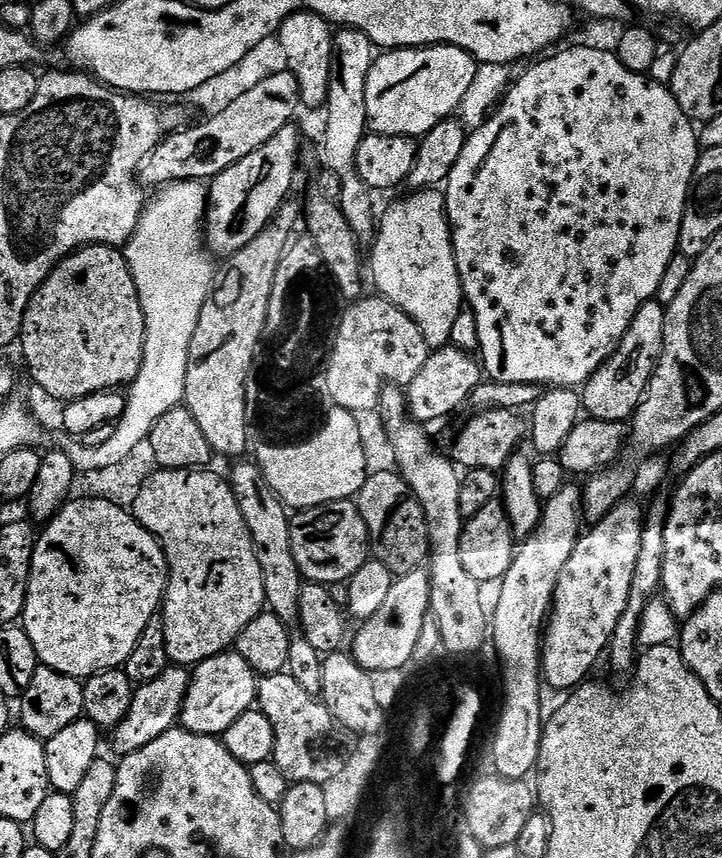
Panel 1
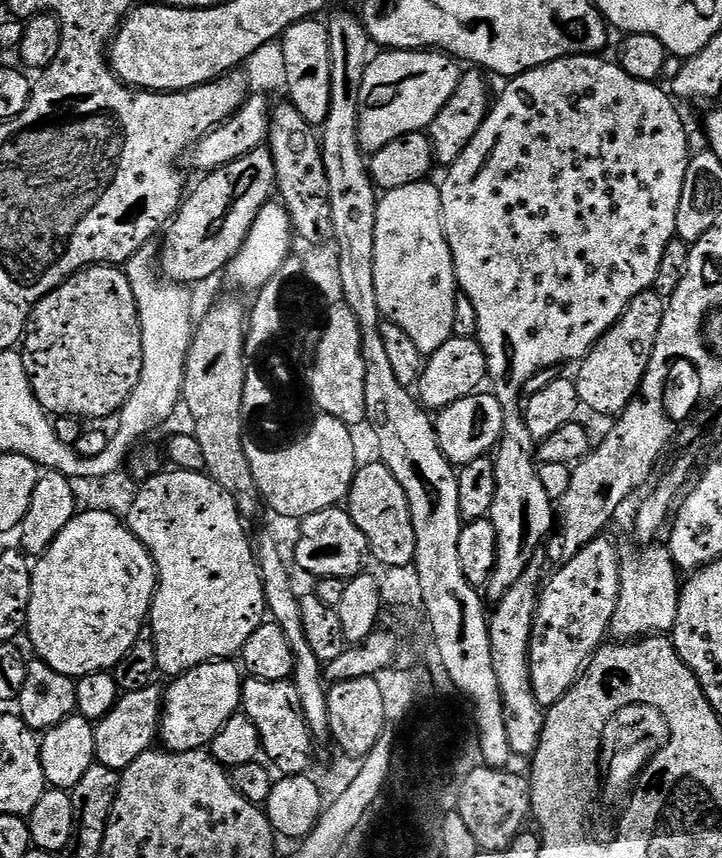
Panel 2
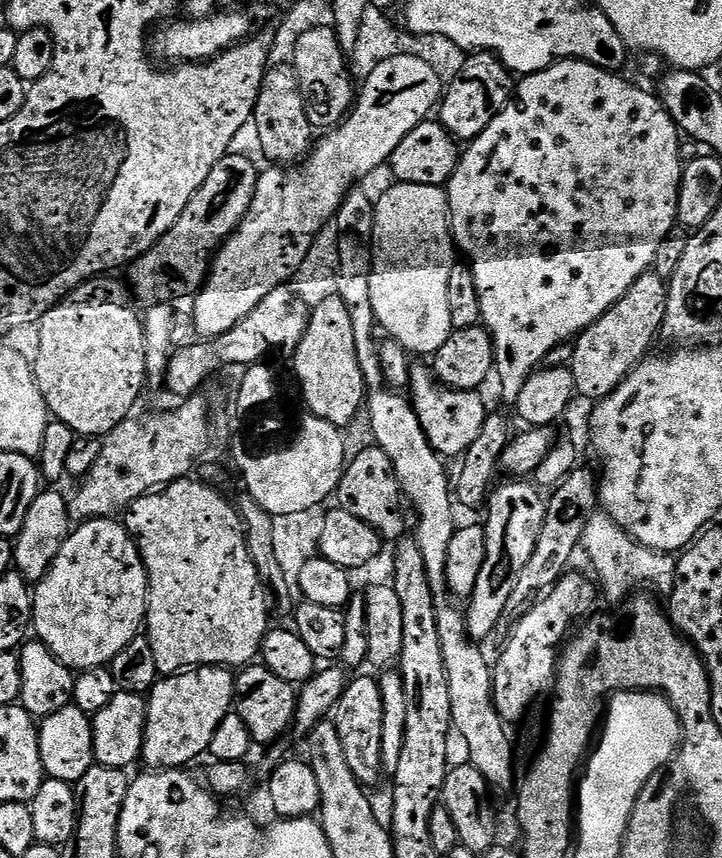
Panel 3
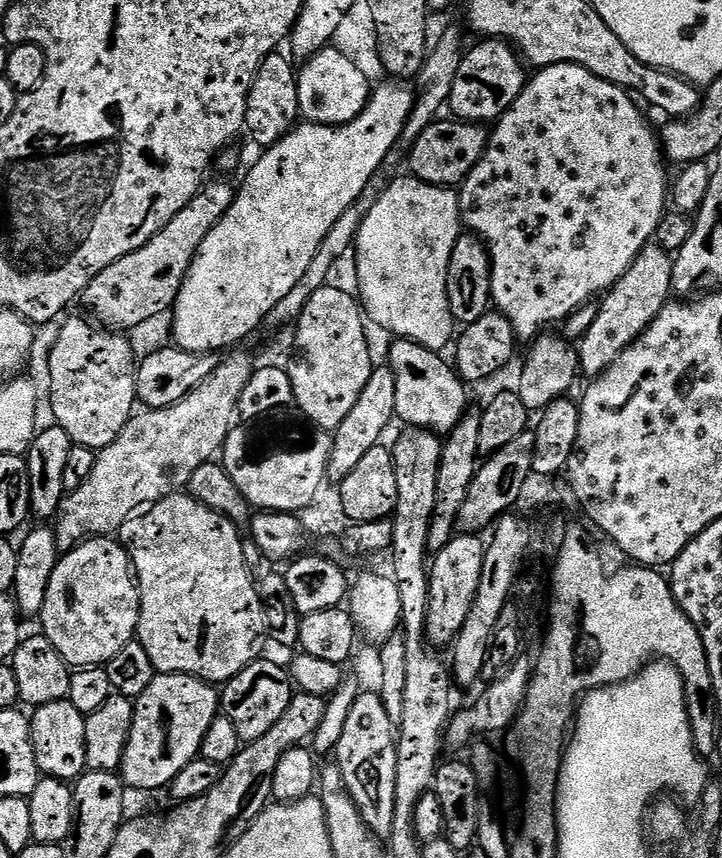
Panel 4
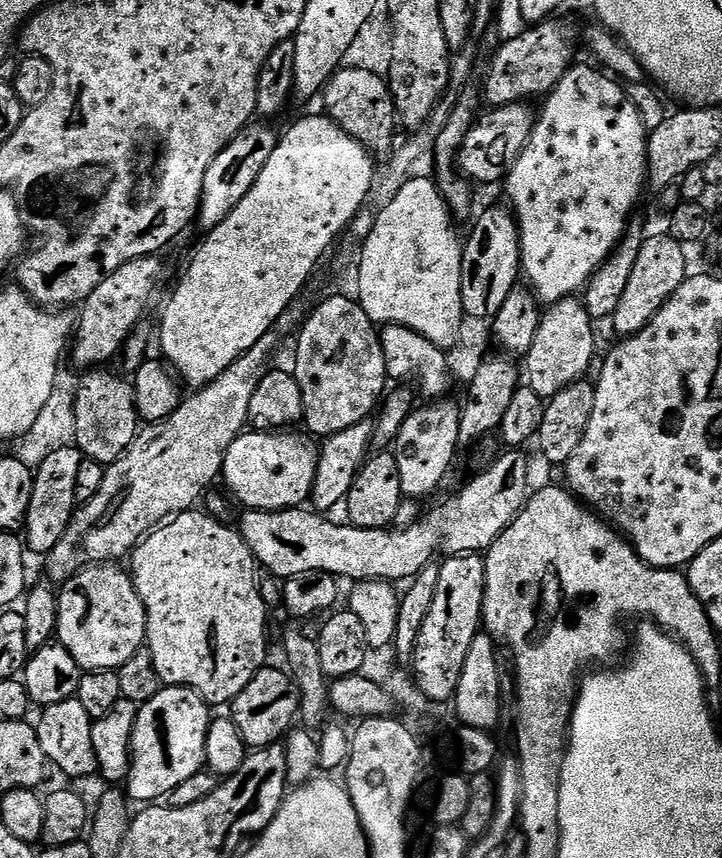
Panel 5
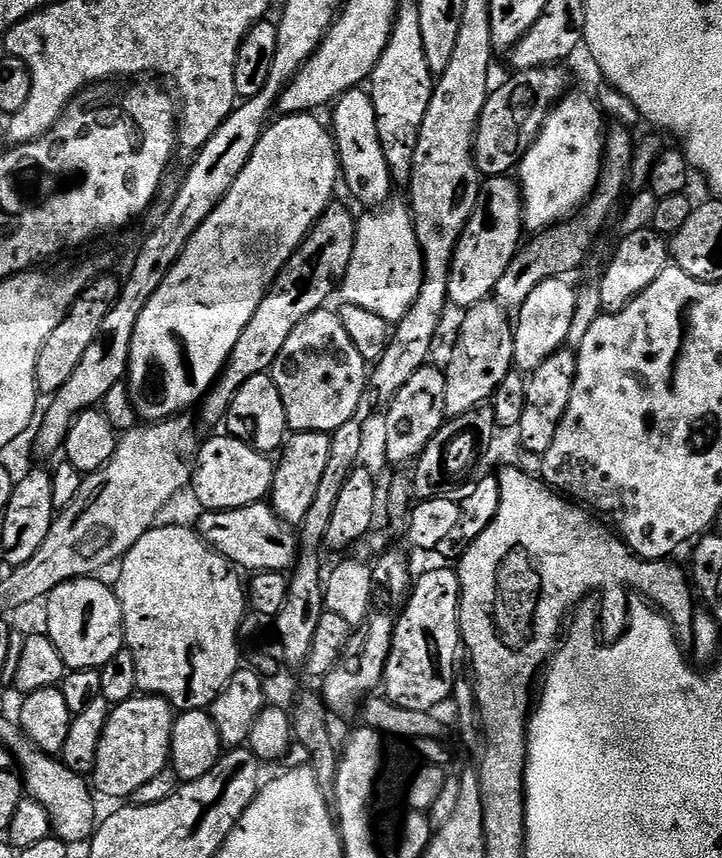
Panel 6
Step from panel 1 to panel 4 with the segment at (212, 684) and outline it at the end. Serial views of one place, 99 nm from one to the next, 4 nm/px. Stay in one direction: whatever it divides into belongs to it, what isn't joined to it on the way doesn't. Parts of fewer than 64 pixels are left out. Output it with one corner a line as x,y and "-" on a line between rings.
165,672
156,675
154,682
150,682
150,686
146,686
142,702
140,703
135,705
136,713
132,719
132,736
128,740
128,745
124,751
124,761
121,762
118,772
129,789
137,788
140,792
152,792
155,788
162,788
162,790
164,790
169,787
175,776
186,767
188,763
201,755
201,748
203,746
203,740
206,738
207,731
210,730
211,724
215,722
218,713
221,711
222,696
213,685
209,684
206,680
199,680
197,676
187,676
186,674
178,674
177,672

